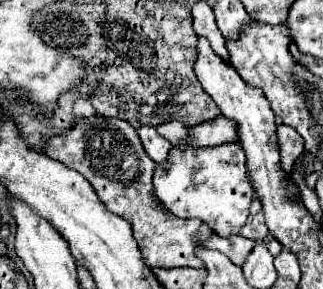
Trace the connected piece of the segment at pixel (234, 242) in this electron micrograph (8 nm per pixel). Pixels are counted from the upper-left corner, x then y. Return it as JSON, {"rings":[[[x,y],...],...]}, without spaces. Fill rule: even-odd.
{"rings":[[[101,115],[83,117],[77,119],[77,125],[67,131],[65,135],[51,137],[47,143],[45,153],[67,167],[79,171],[95,189],[99,199],[105,203],[105,207],[121,215],[133,225],[135,239],[139,241],[143,259],[149,267],[197,267],[203,269],[201,259],[195,255],[197,247],[209,247],[225,253],[235,265],[243,265],[247,255],[253,251],[255,241],[231,235],[221,237],[215,231],[207,241],[197,241],[195,231],[187,229],[187,219],[179,219],[163,209],[161,201],[153,193],[153,171],[155,163],[147,159],[147,153],[143,151],[143,145],[139,141],[137,131],[131,127],[131,123],[123,119],[109,119]]]}

